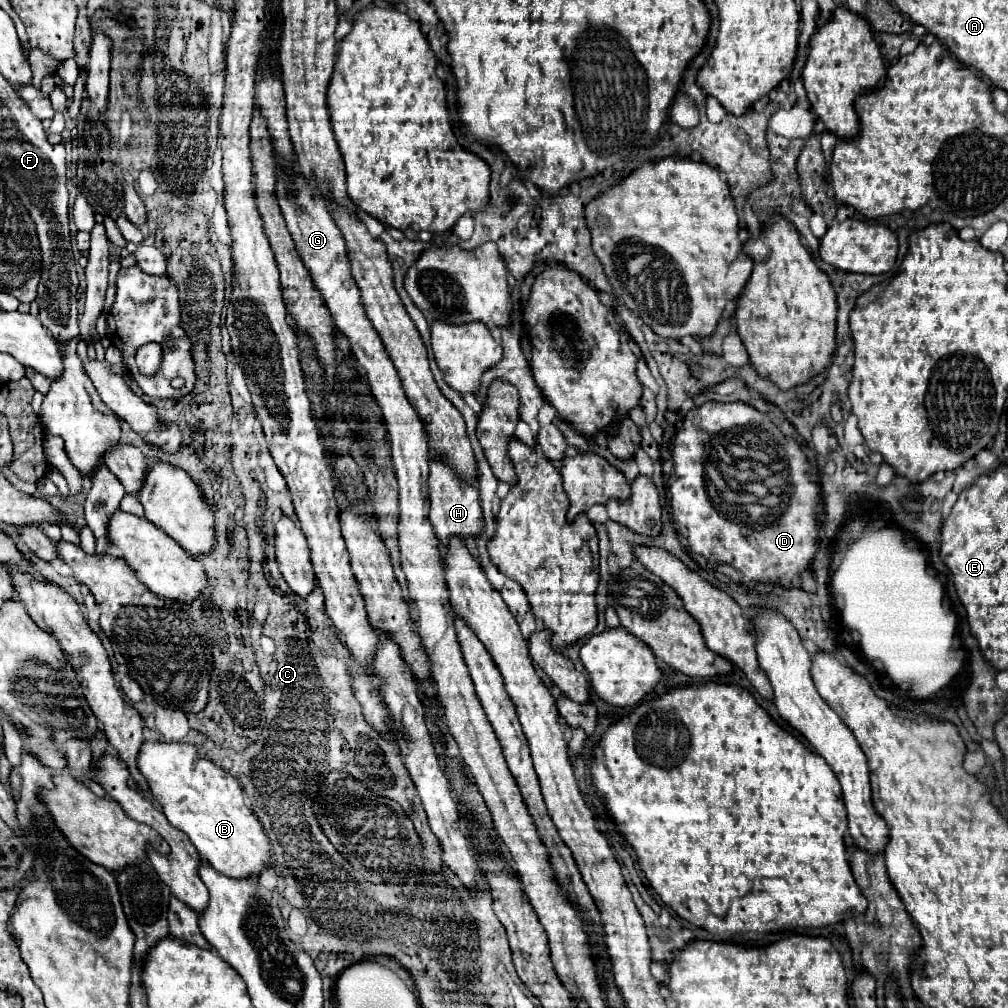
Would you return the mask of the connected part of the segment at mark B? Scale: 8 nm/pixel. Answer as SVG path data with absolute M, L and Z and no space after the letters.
M145 740L137 768L145 776L151 798L161 806L169 824L185 832L197 852L221 874L231 878L253 878L273 860L271 844L259 820L243 802L239 782L207 758L199 758L199 748L183 742Z

